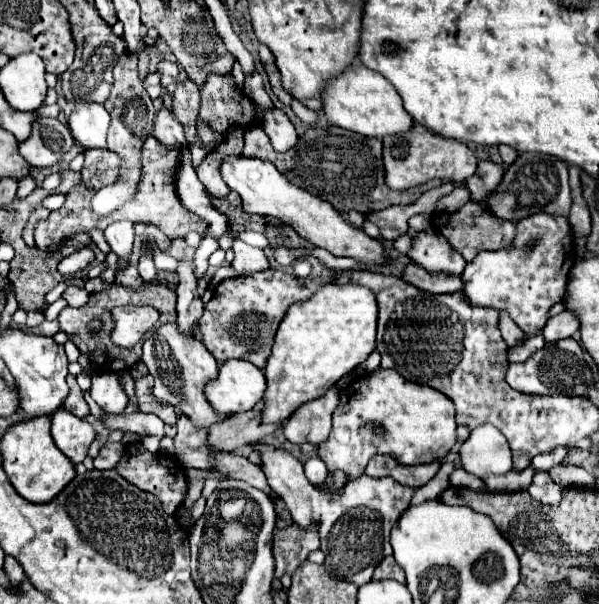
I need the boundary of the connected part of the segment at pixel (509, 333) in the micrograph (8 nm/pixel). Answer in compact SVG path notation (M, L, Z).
M500 311L500 321L498 321L498 329L502 331L502 337L504 337L504 341L510 345L510 347L514 347L514 345L518 345L526 335L522 333L522 329L508 317L508 313L506 311Z

